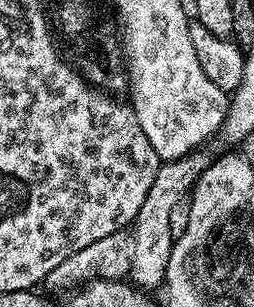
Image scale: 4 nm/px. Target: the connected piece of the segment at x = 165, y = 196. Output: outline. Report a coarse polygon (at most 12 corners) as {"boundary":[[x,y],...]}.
{"boundary":[[205,149],[162,162],[135,220],[131,279],[162,286],[173,210],[208,169]]}

